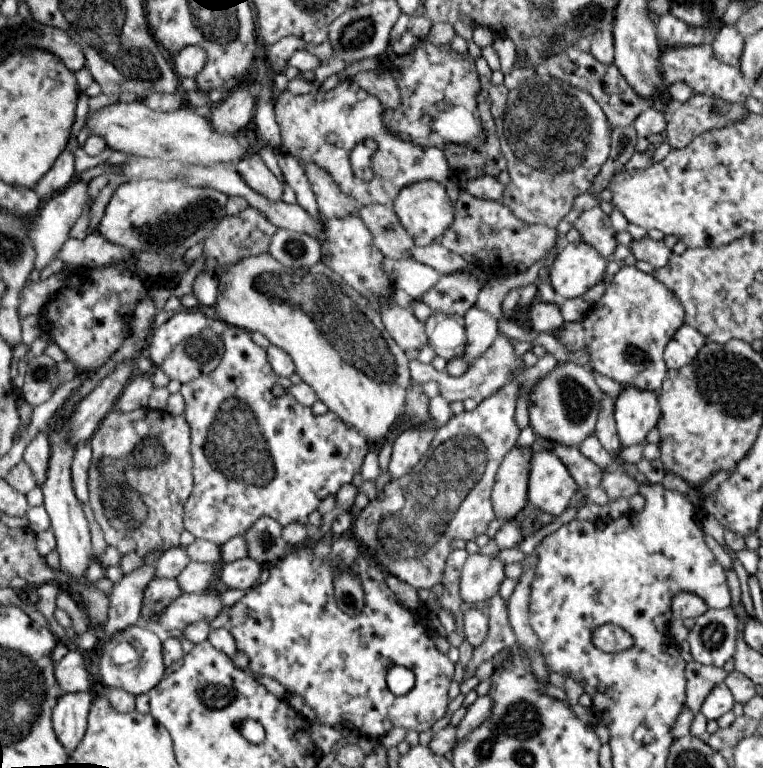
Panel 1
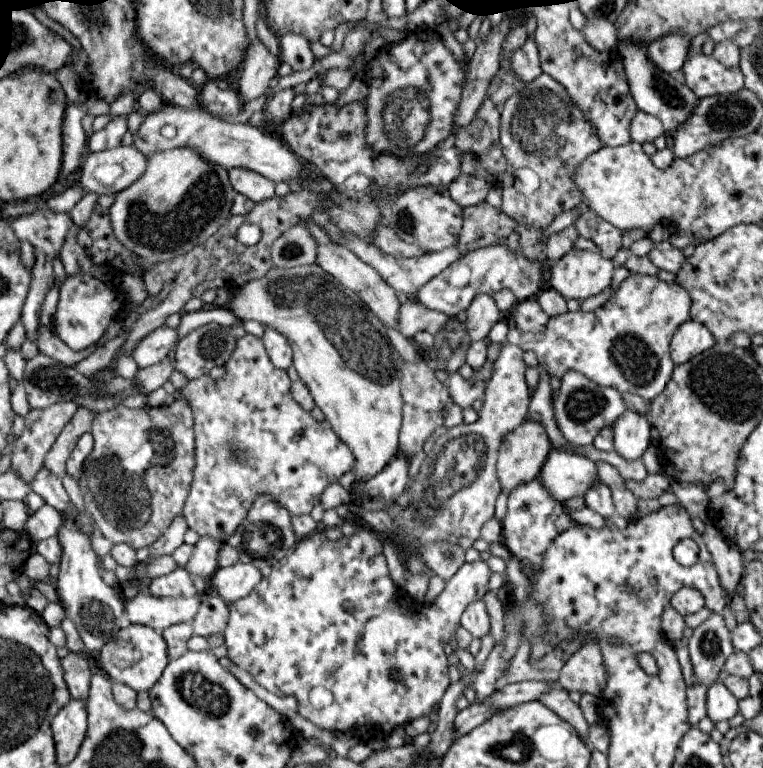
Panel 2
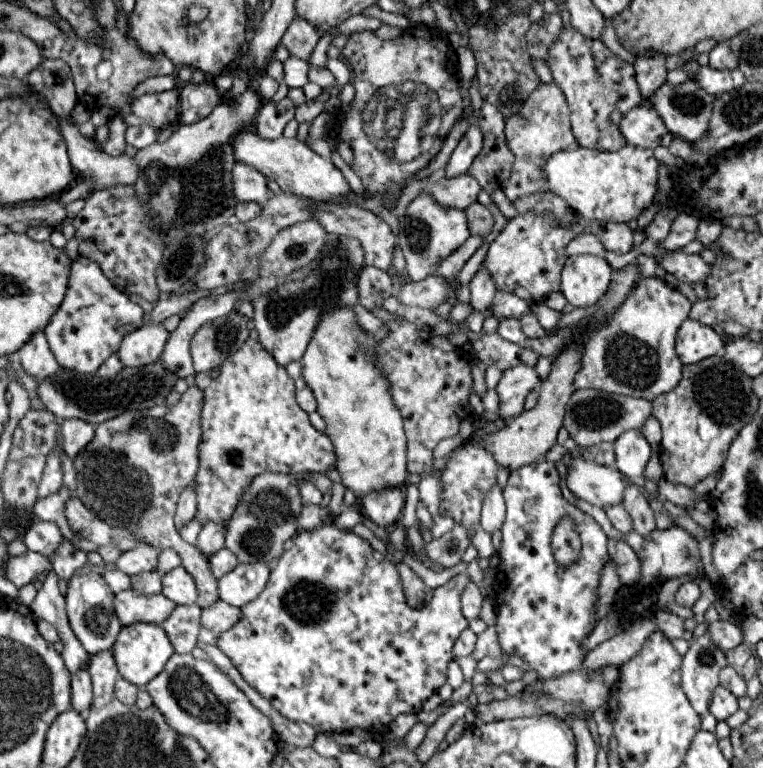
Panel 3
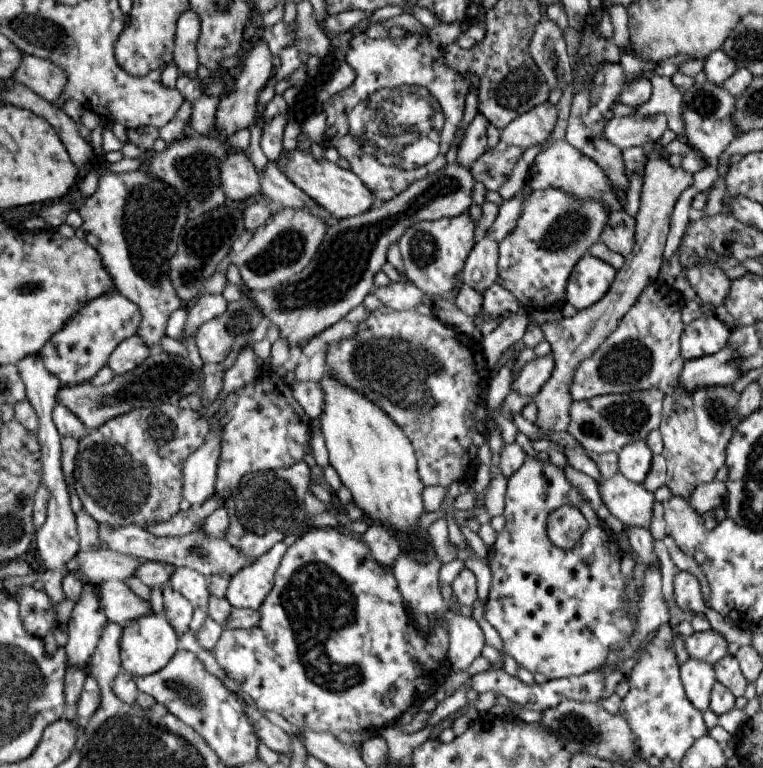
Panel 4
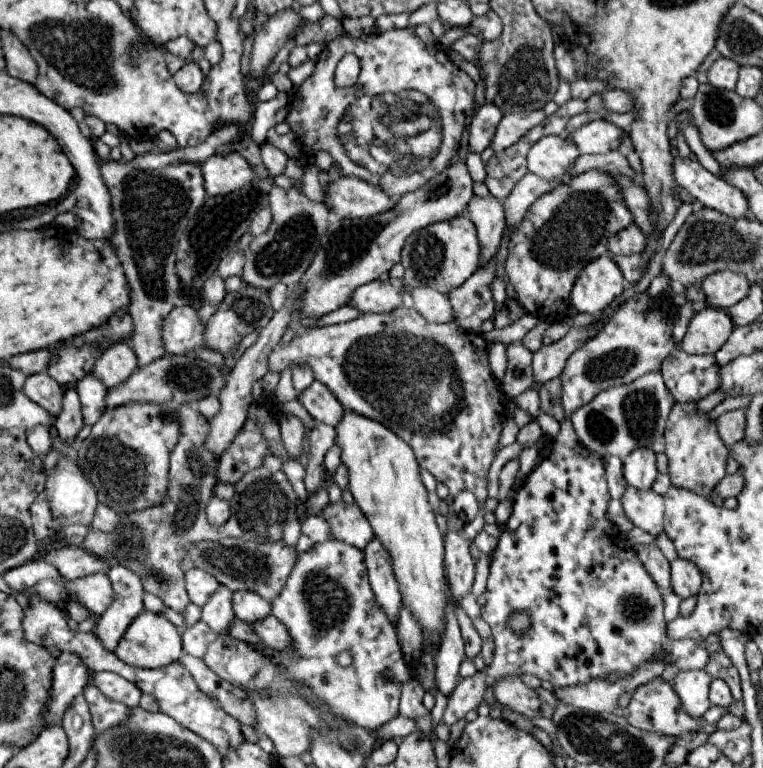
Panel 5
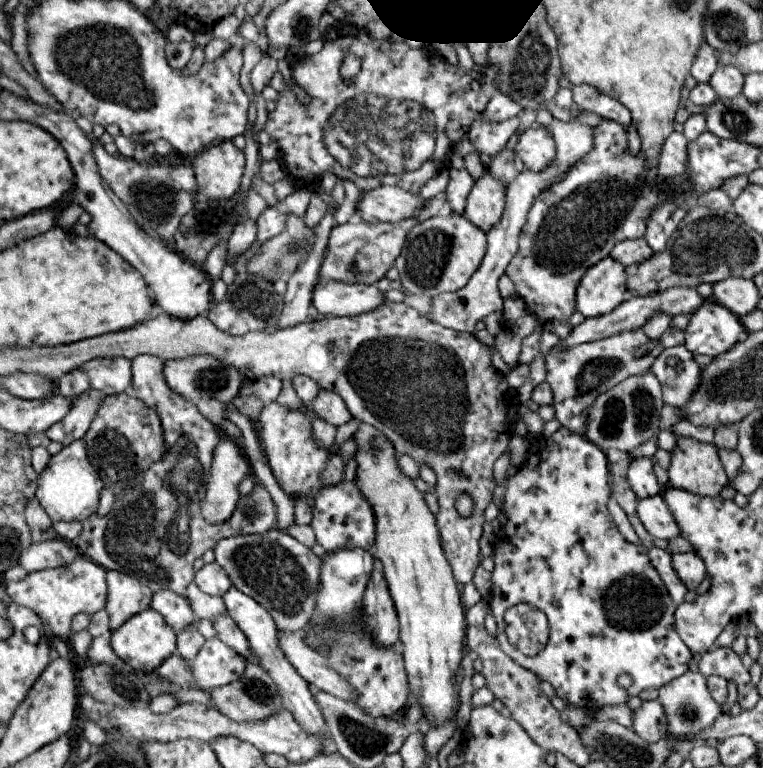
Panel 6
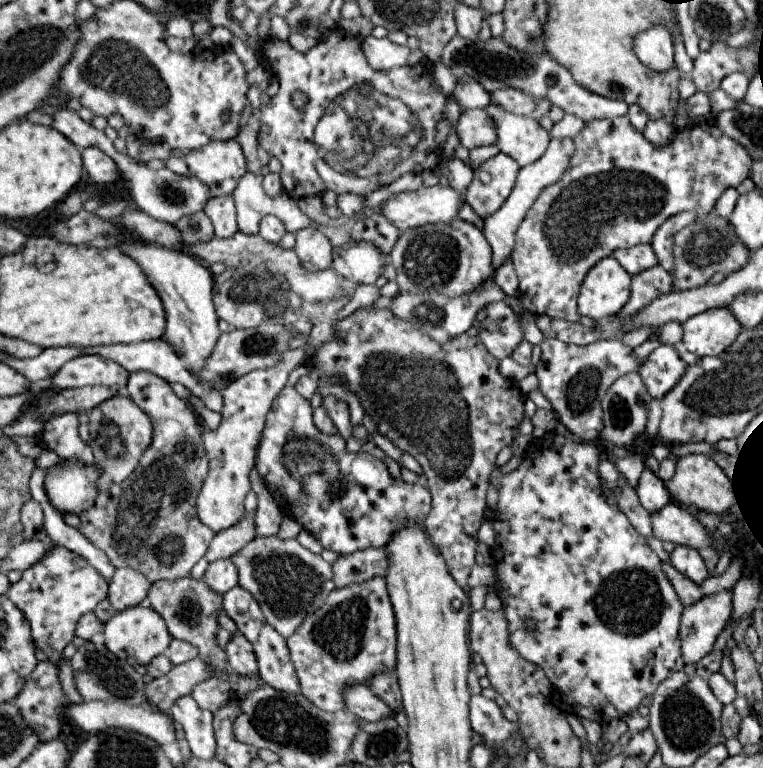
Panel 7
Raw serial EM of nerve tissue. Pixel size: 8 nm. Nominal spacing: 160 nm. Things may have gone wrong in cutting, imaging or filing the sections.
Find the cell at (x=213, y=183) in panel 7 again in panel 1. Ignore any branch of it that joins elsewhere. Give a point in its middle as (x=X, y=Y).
(x=261, y=180)

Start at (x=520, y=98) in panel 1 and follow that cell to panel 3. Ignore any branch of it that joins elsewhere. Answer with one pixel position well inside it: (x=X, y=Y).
(x=542, y=126)

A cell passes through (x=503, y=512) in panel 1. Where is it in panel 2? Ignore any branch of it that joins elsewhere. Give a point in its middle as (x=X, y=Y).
(x=521, y=455)

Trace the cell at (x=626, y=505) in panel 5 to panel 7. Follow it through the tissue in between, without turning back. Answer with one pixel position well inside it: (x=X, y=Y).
(x=673, y=525)

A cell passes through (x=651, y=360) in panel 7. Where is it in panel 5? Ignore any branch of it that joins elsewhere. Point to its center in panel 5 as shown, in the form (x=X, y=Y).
(x=689, y=378)

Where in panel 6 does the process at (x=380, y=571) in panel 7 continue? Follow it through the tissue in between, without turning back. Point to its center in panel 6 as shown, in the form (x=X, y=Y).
(x=376, y=674)

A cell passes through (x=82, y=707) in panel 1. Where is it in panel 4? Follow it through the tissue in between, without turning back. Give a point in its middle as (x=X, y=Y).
(x=59, y=739)

